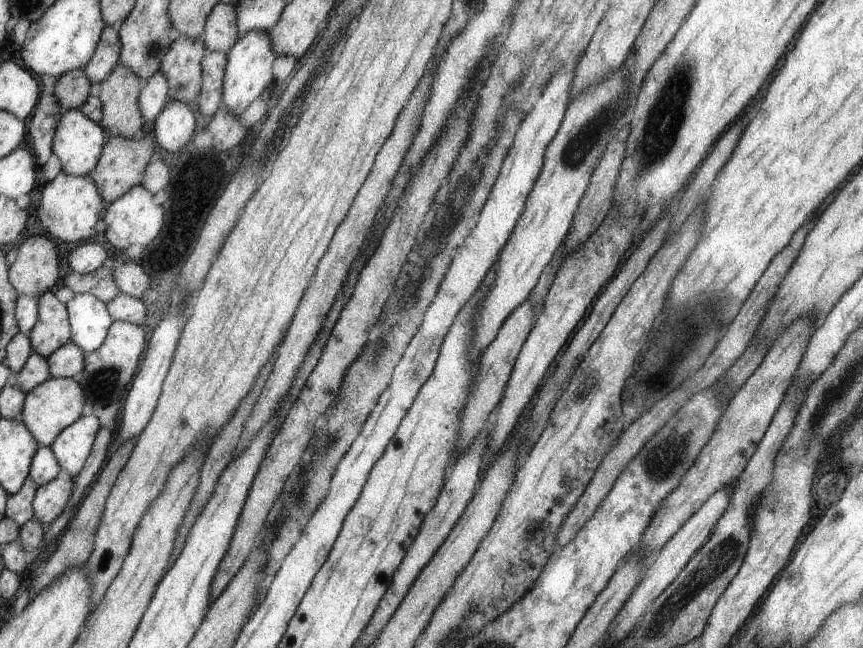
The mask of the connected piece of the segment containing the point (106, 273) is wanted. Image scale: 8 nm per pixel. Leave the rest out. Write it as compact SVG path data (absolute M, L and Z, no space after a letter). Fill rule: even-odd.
M108 265L85 275L71 272L63 280L63 284L68 286L76 295L78 293L88 293L107 304L121 292L114 278L114 272Z

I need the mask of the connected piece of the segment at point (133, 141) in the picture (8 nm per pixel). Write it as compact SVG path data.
M114 135L109 139L104 146L104 152L97 167L90 174L107 204L120 199L132 187L142 185L142 178L146 176L148 162L152 160L152 154L154 154L154 144L147 137L134 136L129 139L125 136Z

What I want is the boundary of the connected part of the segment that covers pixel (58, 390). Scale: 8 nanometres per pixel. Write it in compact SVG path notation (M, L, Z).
M50 377L46 382L35 386L30 392L27 392L21 418L37 438L39 446L50 447L54 439L66 427L76 423L81 418L82 408L87 402L86 398L86 388L74 377Z

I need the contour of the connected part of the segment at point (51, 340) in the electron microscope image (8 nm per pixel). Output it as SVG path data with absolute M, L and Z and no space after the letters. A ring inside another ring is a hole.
M45 292L44 295L39 296L38 322L28 333L33 350L45 357L52 355L58 348L64 347L66 343L72 340L68 308L66 304L58 300L55 292Z

